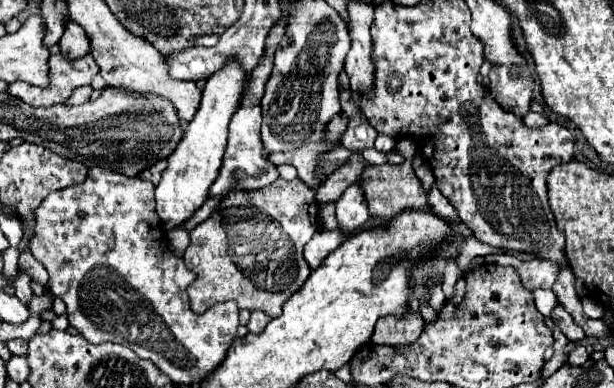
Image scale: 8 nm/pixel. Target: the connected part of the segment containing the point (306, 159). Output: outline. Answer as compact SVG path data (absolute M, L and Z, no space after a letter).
M309 143L297 151L289 151L289 153L271 153L267 159L273 165L281 165L281 163L291 163L295 165L297 173L299 173L299 179L303 179L313 191L317 191L319 187L319 181L315 181L313 177L313 171L315 171L315 165L317 165L317 155L319 153L325 153L327 147L323 143Z

